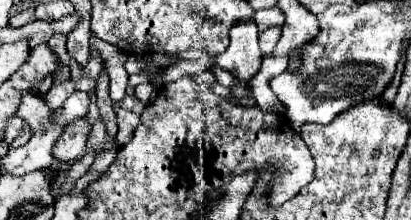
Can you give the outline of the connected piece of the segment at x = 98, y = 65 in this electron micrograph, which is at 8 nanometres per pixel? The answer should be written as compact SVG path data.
M94 52L94 54L90 54L88 64L82 68L82 78L91 78L96 80L100 76L102 70L104 70L104 58L102 58L102 54Z

